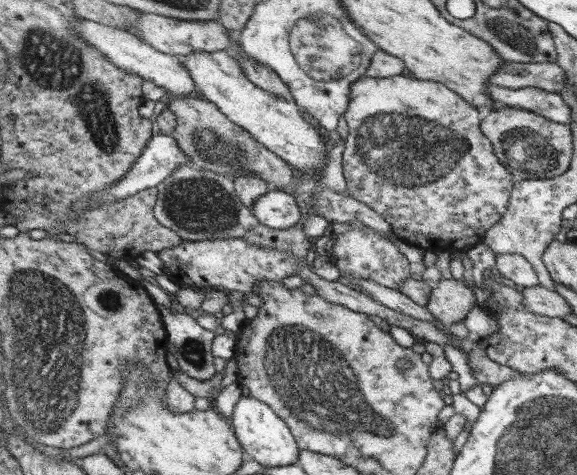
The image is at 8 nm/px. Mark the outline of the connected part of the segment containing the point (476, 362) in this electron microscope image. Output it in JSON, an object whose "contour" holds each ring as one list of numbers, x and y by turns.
{"contour":[[466,338,459,342,459,346,469,354,469,360,471,360,469,365,479,384,488,384,496,388,503,382,514,379,516,376,527,376,527,374,492,360,486,352,487,343,484,340,480,340,477,343]]}

